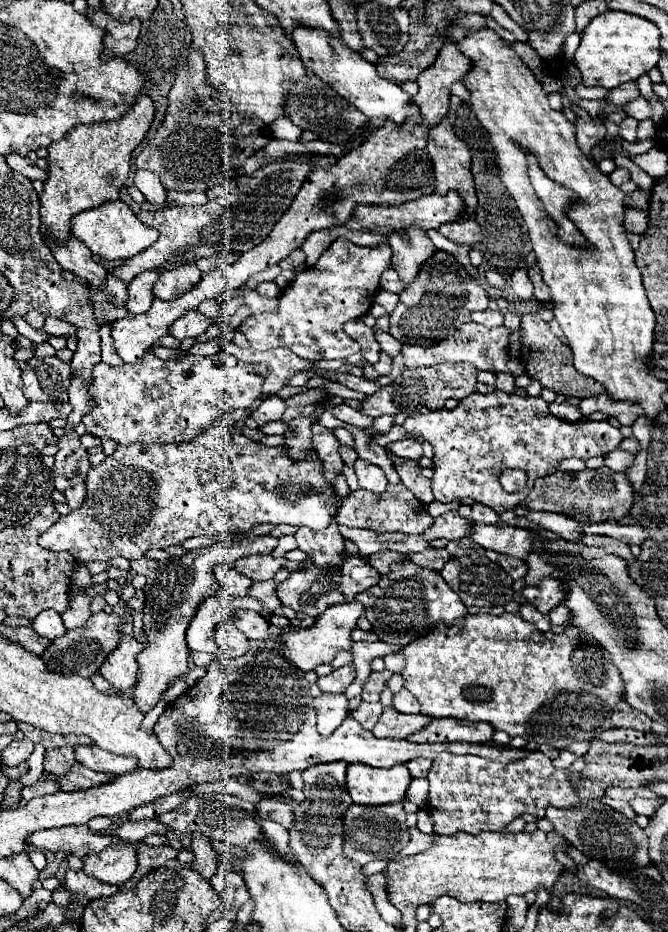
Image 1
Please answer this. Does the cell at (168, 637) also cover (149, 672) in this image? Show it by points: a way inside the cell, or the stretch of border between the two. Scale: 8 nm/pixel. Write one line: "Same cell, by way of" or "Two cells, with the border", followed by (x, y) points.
Same cell, by way of (159, 655)

